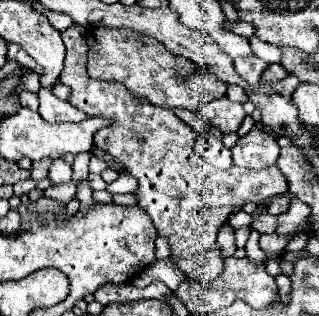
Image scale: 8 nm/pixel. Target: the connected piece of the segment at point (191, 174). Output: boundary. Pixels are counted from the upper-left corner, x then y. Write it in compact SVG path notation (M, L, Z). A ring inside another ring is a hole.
M73 24L63 32L63 42L67 46L65 68L61 72L61 82L71 88L69 102L83 110L87 116L103 116L113 120L113 126L103 128L95 136L95 146L117 162L113 168L117 174L129 174L137 178L137 204L149 214L159 236L163 236L171 248L171 260L177 268L185 272L199 274L199 260L187 256L207 256L207 276L209 282L223 272L223 258L217 246L217 232L237 212L243 202L251 200L255 204L281 196L289 190L281 170L269 166L263 170L247 170L241 166L231 166L229 170L219 170L207 164L195 152L197 134L161 106L153 106L145 98L137 98L119 82L95 82L89 80L85 72L85 44L87 28Z

